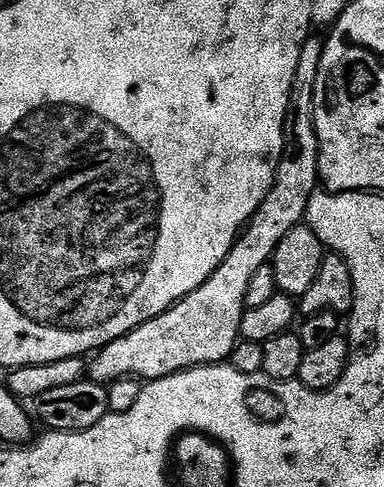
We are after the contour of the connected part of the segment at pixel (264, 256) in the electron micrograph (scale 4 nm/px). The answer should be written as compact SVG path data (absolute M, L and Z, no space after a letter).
M311 35L300 51L300 63L296 63L296 79L292 83L292 91L288 99L288 111L284 115L284 151L280 151L280 163L276 167L276 179L272 179L272 191L260 203L260 207L246 224L228 255L220 263L220 267L196 291L192 291L184 299L180 299L168 311L156 315L156 319L148 319L131 333L120 335L120 339L109 341L93 354L88 365L88 377L91 381L109 383L121 377L133 377L143 382L159 381L168 375L183 373L186 369L195 369L197 365L217 365L229 358L232 347L242 331L242 317L246 313L246 296L251 280L260 267L270 264L276 247L280 247L280 239L288 235L297 225L303 224L308 211L308 203L319 188L318 175L318 136L314 122L314 100L316 99L316 75L320 71L323 38Z

